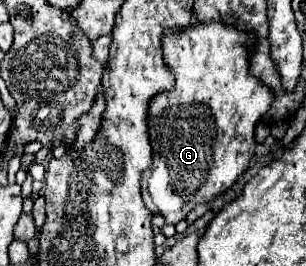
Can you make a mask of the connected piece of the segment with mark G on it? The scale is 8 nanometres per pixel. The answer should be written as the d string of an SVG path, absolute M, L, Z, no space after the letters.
M194 22L184 32L170 30L163 36L163 58L176 78L176 86L172 92L162 92L150 102L148 126L154 160L142 174L142 198L152 214L162 214L172 226L184 220L198 204L206 204L232 188L254 156L254 130L262 114L270 108L270 90L250 78L248 52L252 44L254 34L240 32L224 22Z

